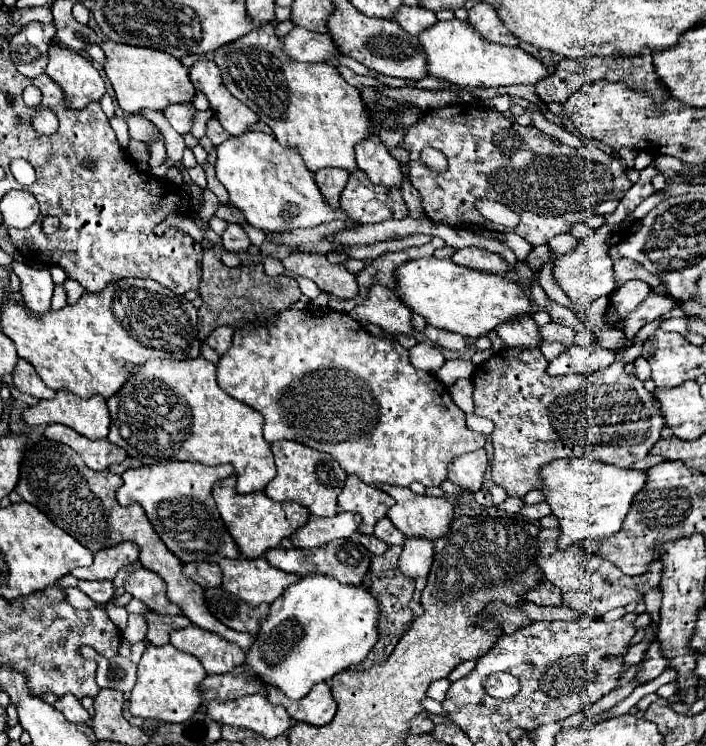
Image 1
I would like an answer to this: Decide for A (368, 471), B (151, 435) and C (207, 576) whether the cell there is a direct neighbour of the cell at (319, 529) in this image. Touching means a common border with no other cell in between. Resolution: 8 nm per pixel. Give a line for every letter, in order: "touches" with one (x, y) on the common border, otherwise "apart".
A: apart
B: apart
C: apart

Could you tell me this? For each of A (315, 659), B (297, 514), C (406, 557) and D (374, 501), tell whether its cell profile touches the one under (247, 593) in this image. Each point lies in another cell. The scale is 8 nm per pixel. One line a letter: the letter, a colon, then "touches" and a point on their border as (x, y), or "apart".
A: touches (285, 589)
B: touches (252, 558)
C: apart
D: apart

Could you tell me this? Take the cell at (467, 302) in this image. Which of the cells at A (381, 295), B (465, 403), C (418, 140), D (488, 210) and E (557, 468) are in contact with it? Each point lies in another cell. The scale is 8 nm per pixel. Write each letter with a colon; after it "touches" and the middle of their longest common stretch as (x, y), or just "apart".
A: touches (403, 301)
B: apart
C: apart
D: apart
E: apart

